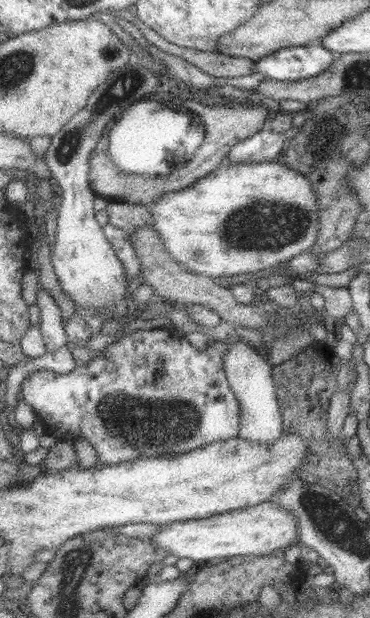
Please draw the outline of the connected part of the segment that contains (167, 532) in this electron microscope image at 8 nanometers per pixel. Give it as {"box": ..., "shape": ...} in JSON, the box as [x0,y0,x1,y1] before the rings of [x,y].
{"box":[144,501,301,561],"shape":[[[273,501],[201,520],[175,522],[161,527],[154,538],[147,536],[144,538],[169,549],[180,559],[192,558],[196,561],[251,555],[265,556],[300,544],[301,538],[300,518],[293,511],[287,510],[283,505],[276,505]]]}

